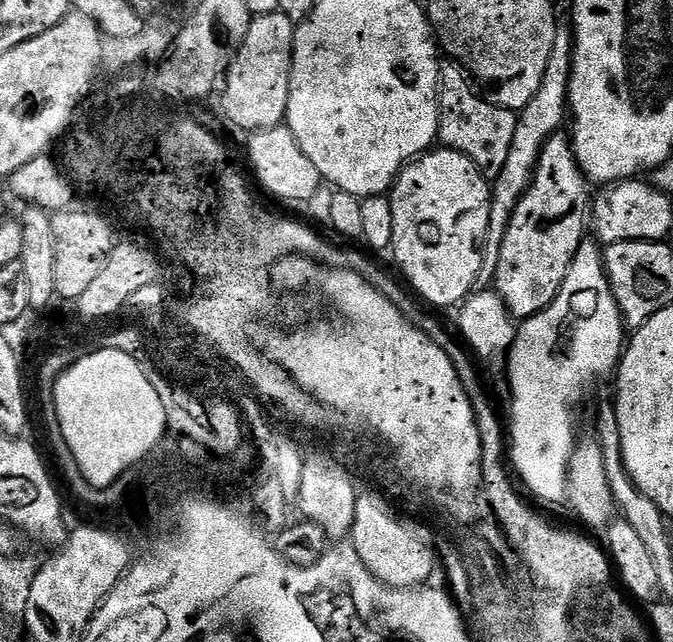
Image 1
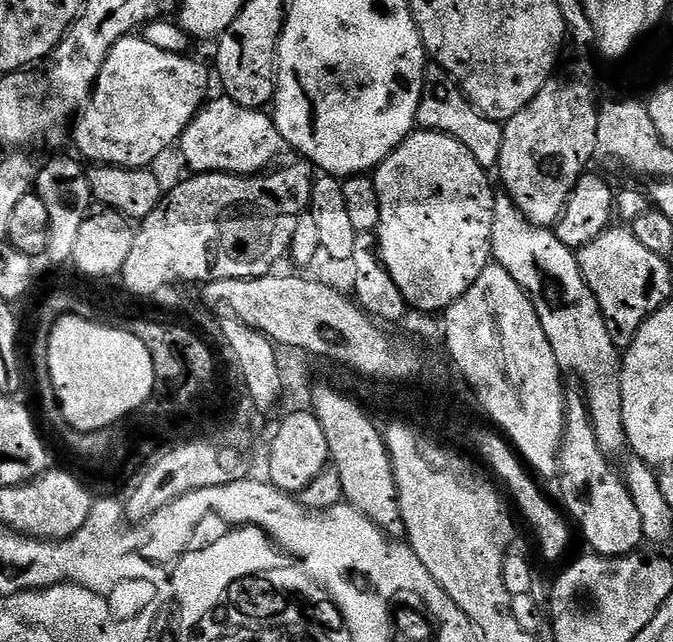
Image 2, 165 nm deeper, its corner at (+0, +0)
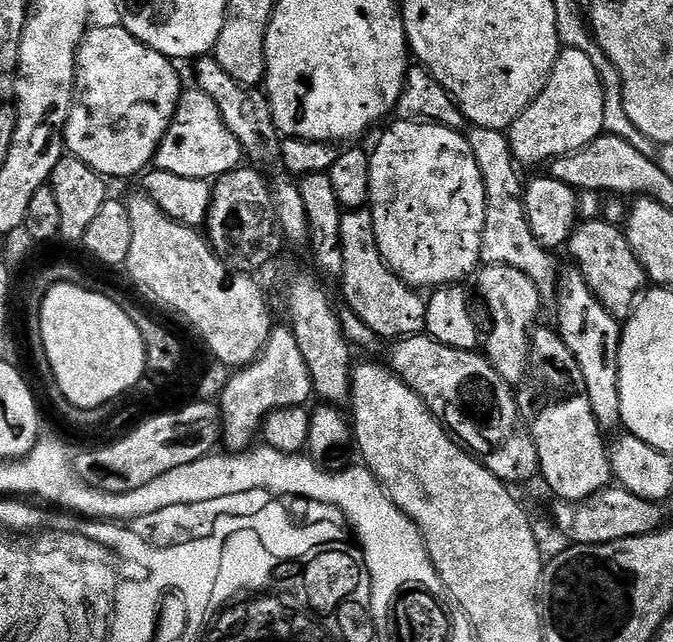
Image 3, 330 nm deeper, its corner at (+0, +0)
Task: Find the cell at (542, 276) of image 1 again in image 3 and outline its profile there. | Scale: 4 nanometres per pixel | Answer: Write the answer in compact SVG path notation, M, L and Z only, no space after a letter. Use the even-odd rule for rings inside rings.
M563 47L546 86L506 133L515 161L534 166L584 148L603 135L604 105L605 92L589 56L580 50Z

